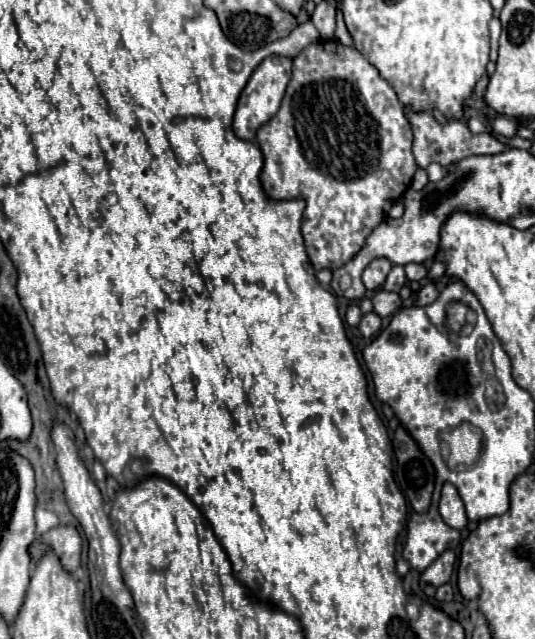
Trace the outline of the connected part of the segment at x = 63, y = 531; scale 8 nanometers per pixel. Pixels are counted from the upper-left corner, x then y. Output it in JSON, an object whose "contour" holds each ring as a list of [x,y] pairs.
{"contour":[[[58,525],[58,527],[46,531],[44,535],[40,535],[30,545],[32,563],[38,563],[48,549],[52,549],[58,555],[64,571],[72,573],[74,569],[78,569],[80,555],[82,555],[82,539],[74,527]]]}

